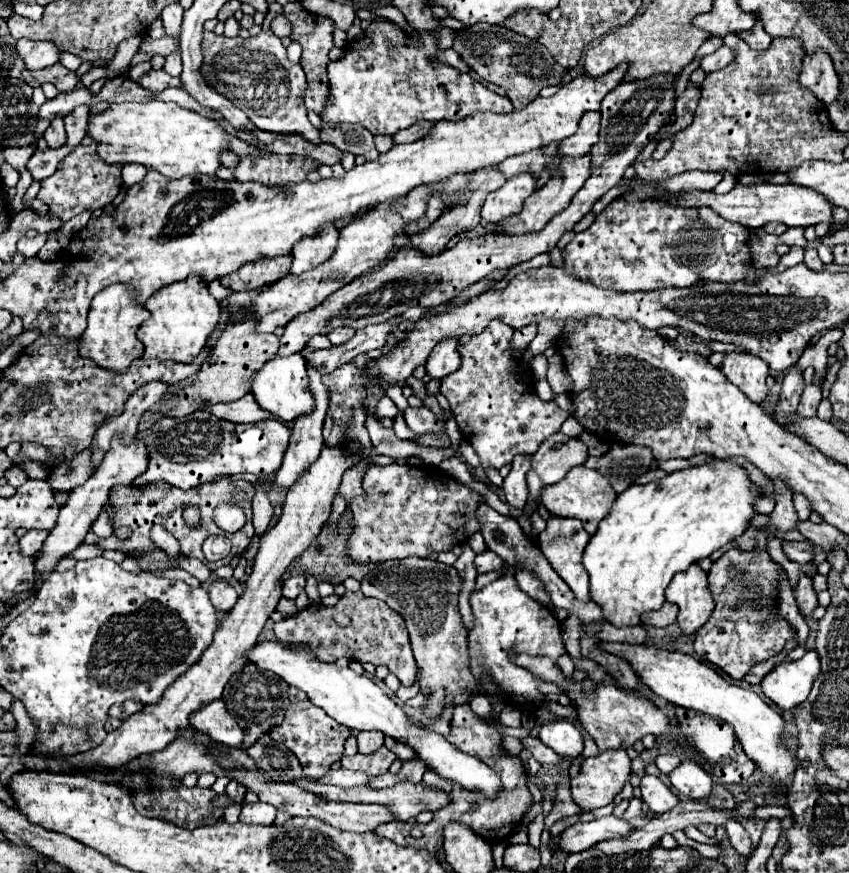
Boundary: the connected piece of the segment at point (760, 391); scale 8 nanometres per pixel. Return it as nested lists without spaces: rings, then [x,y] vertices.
[[[726,353],[722,363],[722,373],[734,383],[752,403],[762,403],[768,399],[768,363],[750,353]]]

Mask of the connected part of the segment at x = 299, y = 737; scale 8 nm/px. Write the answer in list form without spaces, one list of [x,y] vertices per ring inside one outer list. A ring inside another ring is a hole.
[[[300,701],[300,703],[290,703],[288,709],[284,711],[284,721],[276,727],[270,729],[268,733],[274,741],[284,743],[300,761],[304,777],[322,777],[324,773],[330,771],[330,765],[338,759],[342,759],[344,753],[344,743],[352,735],[348,727],[338,725],[334,719],[330,719],[320,707],[314,707],[310,701]]]

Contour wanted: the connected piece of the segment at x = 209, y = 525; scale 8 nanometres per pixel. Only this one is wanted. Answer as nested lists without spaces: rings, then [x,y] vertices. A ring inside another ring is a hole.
[[[128,485],[128,487],[116,487],[116,489],[112,491],[112,495],[110,495],[110,503],[112,503],[114,509],[116,509],[114,529],[116,529],[116,527],[130,527],[130,529],[132,529],[132,537],[126,539],[126,541],[120,541],[120,539],[116,539],[116,535],[112,535],[112,537],[108,537],[108,539],[100,539],[98,545],[100,545],[102,549],[144,551],[144,547],[154,547],[154,543],[150,541],[150,529],[152,529],[154,523],[160,523],[160,525],[164,525],[164,527],[178,539],[178,543],[180,543],[184,555],[188,555],[188,557],[198,557],[200,561],[204,561],[204,565],[206,565],[210,571],[214,571],[214,569],[218,569],[218,567],[222,567],[222,565],[228,565],[230,559],[232,559],[234,555],[242,553],[242,551],[246,549],[246,545],[250,543],[250,539],[254,537],[254,527],[252,527],[252,523],[250,523],[250,511],[252,511],[250,505],[244,507],[244,511],[248,513],[248,523],[246,523],[246,527],[240,529],[240,531],[236,531],[236,533],[224,533],[224,535],[232,541],[232,551],[230,551],[230,555],[228,555],[226,559],[218,561],[218,563],[210,563],[210,561],[206,561],[206,557],[204,557],[204,553],[202,553],[202,543],[204,543],[204,539],[210,537],[210,535],[222,535],[222,529],[218,529],[216,523],[214,523],[214,519],[212,519],[212,511],[214,511],[214,507],[216,507],[216,501],[214,501],[214,499],[206,499],[204,495],[200,495],[198,489],[194,489],[192,495],[194,495],[194,497],[192,497],[194,503],[200,507],[200,525],[198,525],[198,529],[190,529],[190,527],[184,523],[184,519],[182,519],[182,511],[190,505],[190,491],[182,491],[182,489],[168,487],[168,485],[148,485],[148,487],[144,487],[144,489],[136,489],[136,487],[132,487],[132,485]]]

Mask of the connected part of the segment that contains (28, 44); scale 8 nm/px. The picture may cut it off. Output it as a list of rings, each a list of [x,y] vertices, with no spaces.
[[[20,39],[16,45],[20,57],[24,59],[28,69],[44,69],[58,63],[60,49],[52,41],[32,41]]]

